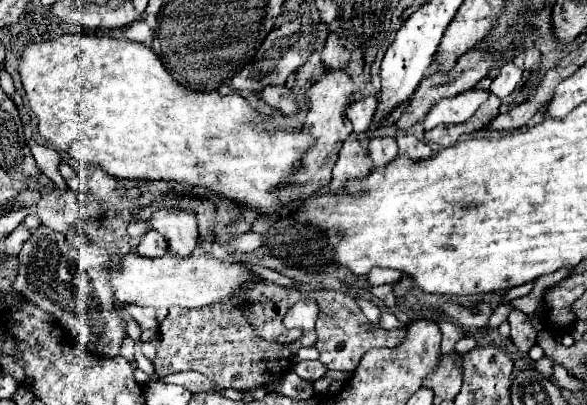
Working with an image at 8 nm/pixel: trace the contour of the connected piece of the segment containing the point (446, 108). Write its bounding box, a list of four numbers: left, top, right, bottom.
[424,89,490,129]

